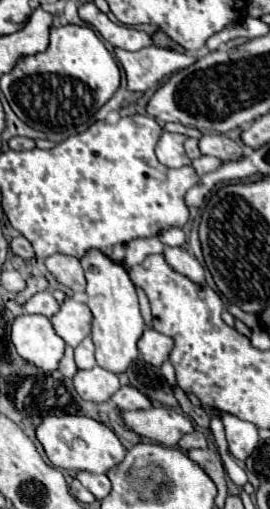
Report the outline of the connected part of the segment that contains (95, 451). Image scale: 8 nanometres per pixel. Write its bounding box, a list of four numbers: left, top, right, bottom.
[37,415,127,473]

